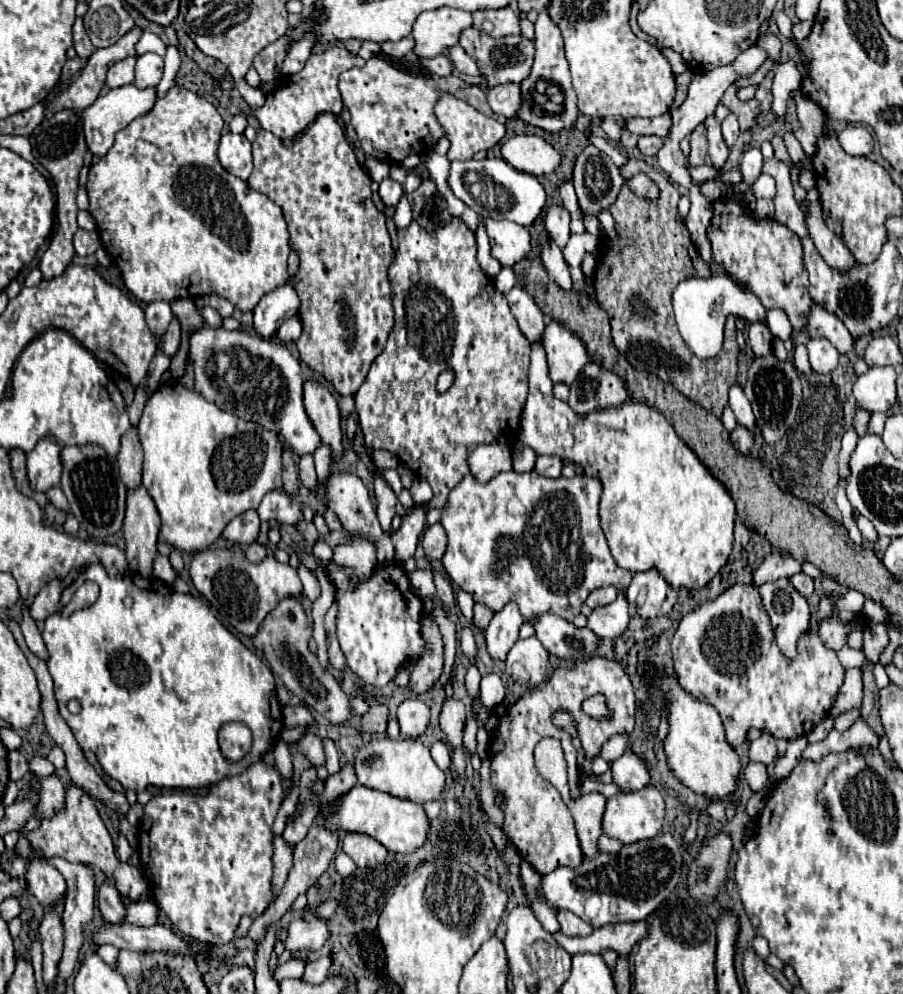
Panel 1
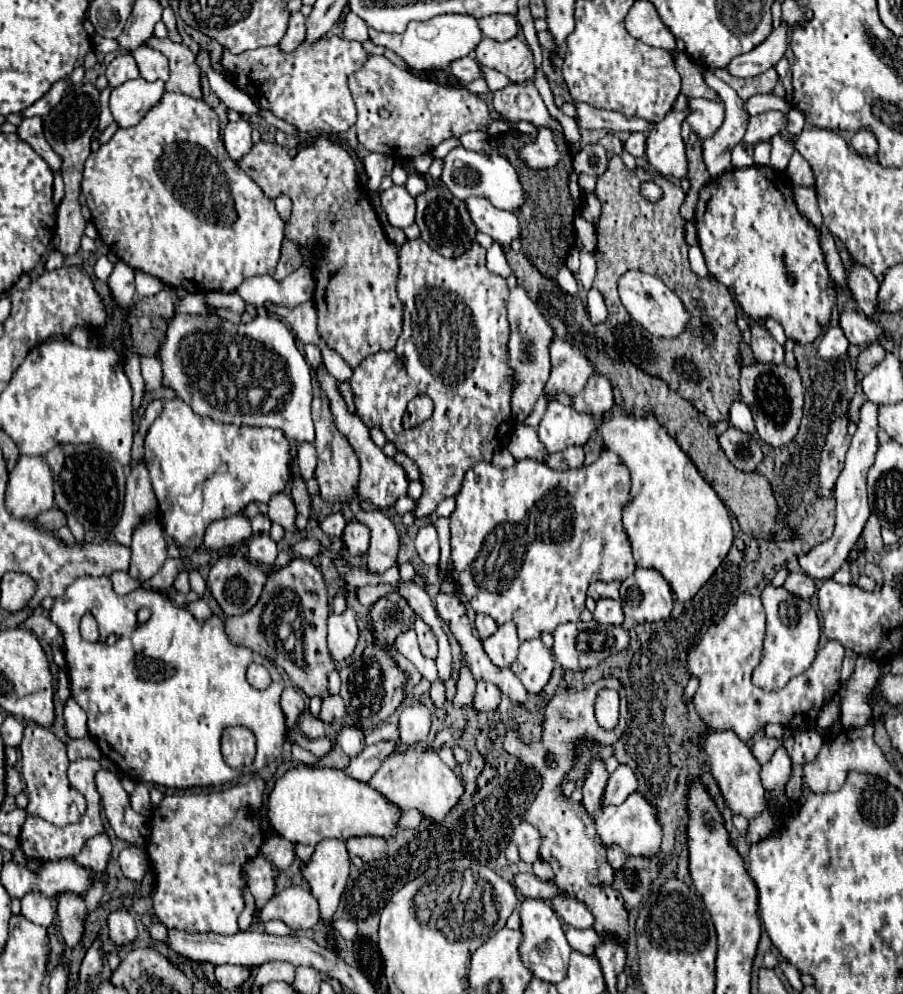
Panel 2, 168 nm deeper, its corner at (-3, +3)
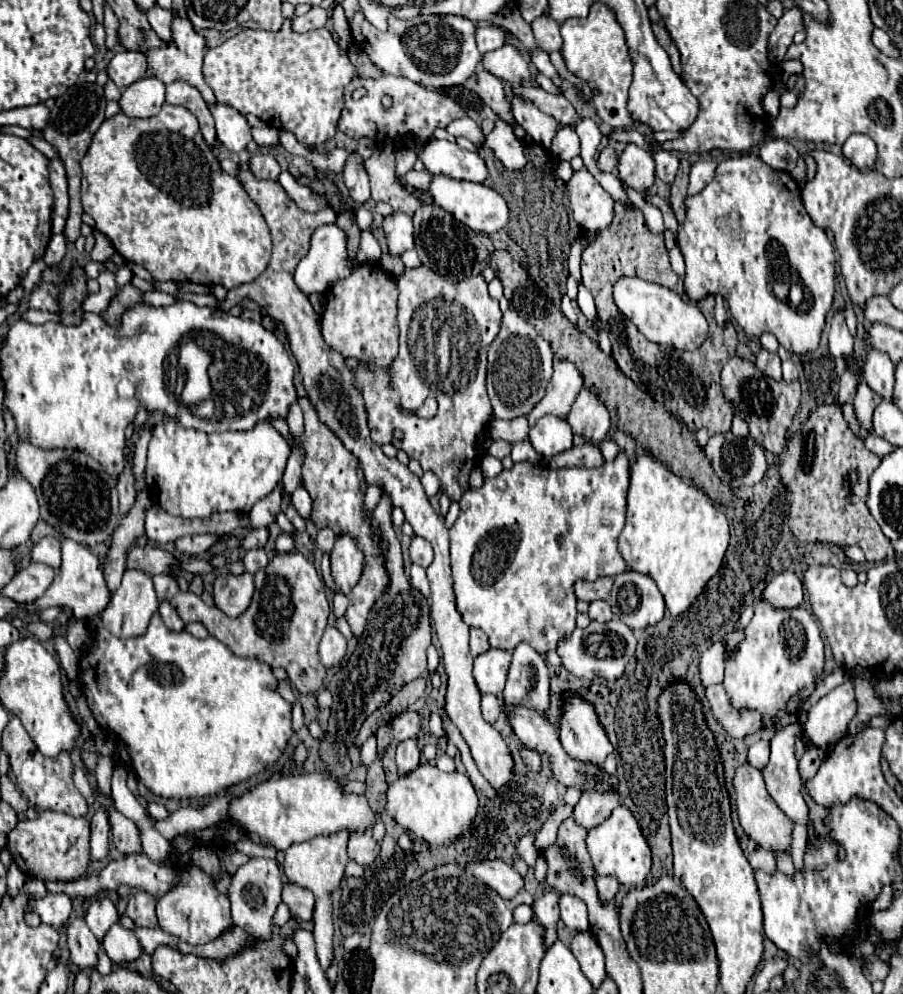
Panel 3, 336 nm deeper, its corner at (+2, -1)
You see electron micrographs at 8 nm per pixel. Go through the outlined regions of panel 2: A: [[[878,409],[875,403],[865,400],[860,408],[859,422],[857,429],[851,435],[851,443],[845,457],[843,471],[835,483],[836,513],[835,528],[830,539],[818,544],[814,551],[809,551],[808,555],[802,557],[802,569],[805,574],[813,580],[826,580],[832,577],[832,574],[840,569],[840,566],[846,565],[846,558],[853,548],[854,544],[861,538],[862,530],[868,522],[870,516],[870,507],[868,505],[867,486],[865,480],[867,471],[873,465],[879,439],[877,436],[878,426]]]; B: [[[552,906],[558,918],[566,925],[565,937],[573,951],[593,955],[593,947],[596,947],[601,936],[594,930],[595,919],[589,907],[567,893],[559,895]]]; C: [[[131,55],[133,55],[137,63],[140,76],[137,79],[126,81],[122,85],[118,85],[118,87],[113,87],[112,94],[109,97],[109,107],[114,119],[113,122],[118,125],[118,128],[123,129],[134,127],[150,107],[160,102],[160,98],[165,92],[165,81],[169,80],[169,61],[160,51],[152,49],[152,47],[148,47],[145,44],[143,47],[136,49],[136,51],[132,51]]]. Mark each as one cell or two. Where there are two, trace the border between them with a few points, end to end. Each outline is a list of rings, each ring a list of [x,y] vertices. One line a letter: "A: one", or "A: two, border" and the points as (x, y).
A: one
B: two, border (566, 927), (580, 928), (593, 928)
C: two, border (139, 77), (141, 76), (149, 81), (160, 79), (164, 82)

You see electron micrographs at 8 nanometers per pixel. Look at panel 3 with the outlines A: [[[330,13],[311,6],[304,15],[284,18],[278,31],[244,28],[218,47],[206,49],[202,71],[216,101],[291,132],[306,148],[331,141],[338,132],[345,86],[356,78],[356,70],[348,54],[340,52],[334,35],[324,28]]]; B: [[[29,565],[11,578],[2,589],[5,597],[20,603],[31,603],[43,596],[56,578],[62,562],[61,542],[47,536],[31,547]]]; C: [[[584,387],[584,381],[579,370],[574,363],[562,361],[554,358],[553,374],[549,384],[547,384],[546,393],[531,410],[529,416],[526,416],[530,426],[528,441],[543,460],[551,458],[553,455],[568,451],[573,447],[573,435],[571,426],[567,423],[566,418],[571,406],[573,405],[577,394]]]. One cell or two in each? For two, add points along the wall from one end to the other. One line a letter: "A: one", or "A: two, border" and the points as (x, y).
A: two, border (292, 18), (291, 27), (295, 31), (323, 28)
B: two, border (31, 562), (45, 562), (57, 570)
C: two, border (565, 419), (552, 414), (545, 414), (530, 427)

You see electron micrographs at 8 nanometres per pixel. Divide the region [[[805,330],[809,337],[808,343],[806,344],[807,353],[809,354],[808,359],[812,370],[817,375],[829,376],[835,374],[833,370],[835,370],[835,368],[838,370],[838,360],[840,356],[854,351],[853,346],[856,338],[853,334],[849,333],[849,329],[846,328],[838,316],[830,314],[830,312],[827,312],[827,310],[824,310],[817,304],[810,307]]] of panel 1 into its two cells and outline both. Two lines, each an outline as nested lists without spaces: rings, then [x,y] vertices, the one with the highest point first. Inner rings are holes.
[[[817,304],[810,307],[805,330],[809,338],[827,338],[840,355],[854,351],[856,338],[853,334],[849,333],[849,329],[838,316],[830,314]]]
[[[809,338],[807,353],[809,354],[810,366],[817,375],[833,375],[835,368],[838,370],[840,353],[827,338]]]

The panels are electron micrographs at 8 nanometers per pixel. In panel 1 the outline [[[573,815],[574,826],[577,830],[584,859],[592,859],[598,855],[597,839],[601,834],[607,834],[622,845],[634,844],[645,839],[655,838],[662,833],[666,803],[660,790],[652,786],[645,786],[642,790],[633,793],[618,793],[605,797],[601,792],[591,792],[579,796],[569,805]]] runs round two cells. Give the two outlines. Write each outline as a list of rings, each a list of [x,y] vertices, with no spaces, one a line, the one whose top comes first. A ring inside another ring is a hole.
[[[645,786],[637,792],[618,793],[607,799],[602,830],[607,836],[619,840],[622,845],[634,844],[645,839],[655,838],[662,833],[665,815],[666,803],[664,803],[660,790],[652,786]]]
[[[591,792],[579,796],[569,805],[584,859],[598,855],[597,839],[604,834],[602,821],[606,802],[607,797],[601,792]]]

